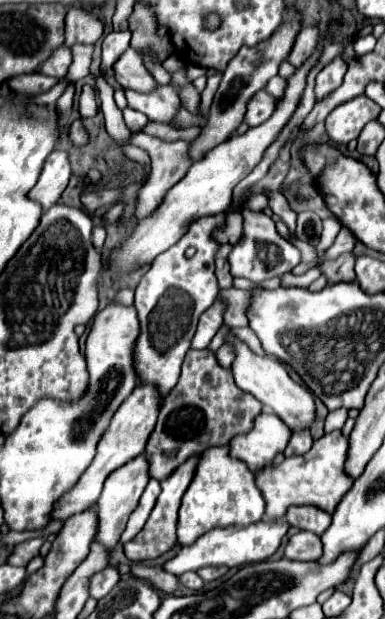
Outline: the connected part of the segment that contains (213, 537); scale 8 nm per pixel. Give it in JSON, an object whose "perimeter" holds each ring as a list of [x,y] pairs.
{"perimeter":[[[274,520],[274,522],[250,524],[250,526],[244,526],[244,528],[230,526],[230,528],[210,530],[208,534],[198,538],[192,546],[182,546],[178,550],[178,554],[162,566],[162,570],[168,572],[168,574],[174,574],[174,576],[180,576],[180,574],[190,572],[190,570],[196,572],[202,566],[228,566],[228,568],[234,568],[234,566],[254,564],[254,562],[270,558],[278,550],[284,534],[288,532],[288,528],[290,528],[288,522]]]}

